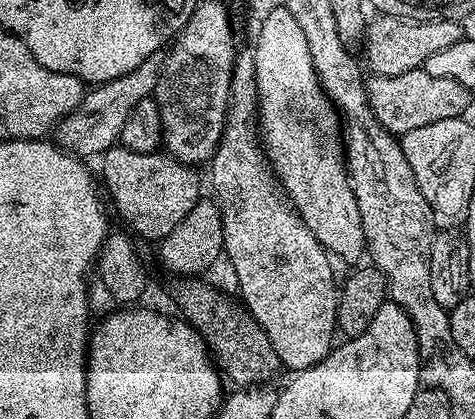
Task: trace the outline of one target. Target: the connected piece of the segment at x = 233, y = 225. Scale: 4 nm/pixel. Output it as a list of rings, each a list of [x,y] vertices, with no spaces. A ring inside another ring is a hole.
[[[235,55],[226,129],[214,157],[208,161],[210,184],[222,211],[222,250],[238,279],[237,295],[264,334],[268,334],[279,363],[295,372],[322,361],[333,348],[339,289],[336,284],[334,288],[331,253],[308,230],[297,208],[290,203],[256,139],[257,107],[253,55]]]

